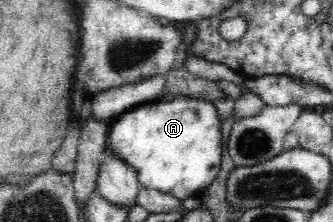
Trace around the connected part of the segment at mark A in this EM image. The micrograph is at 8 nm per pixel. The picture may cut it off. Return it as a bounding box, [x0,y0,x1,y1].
[106,98,222,200]

